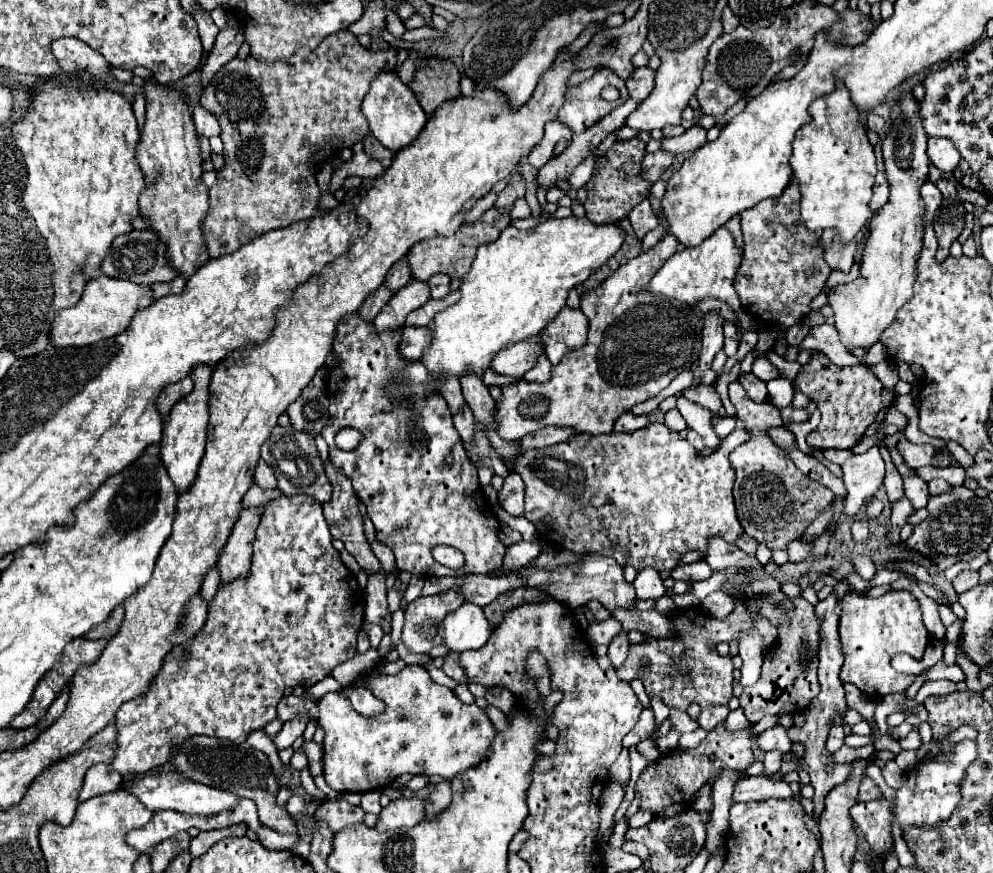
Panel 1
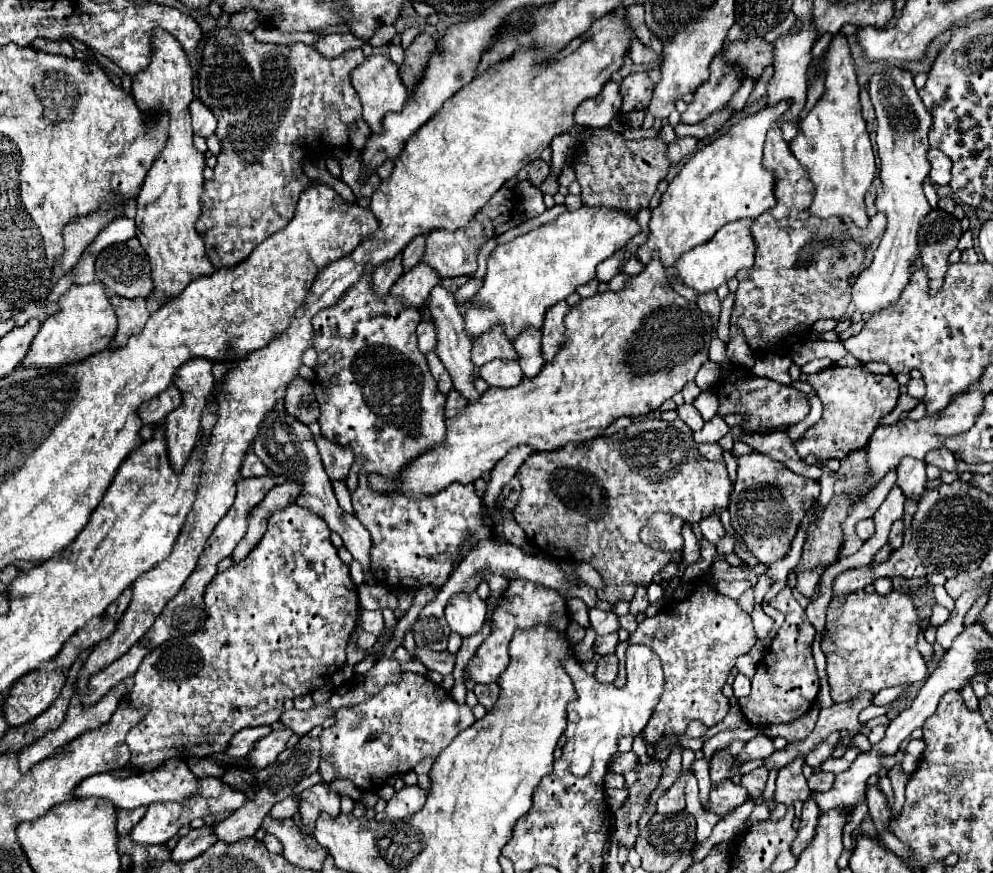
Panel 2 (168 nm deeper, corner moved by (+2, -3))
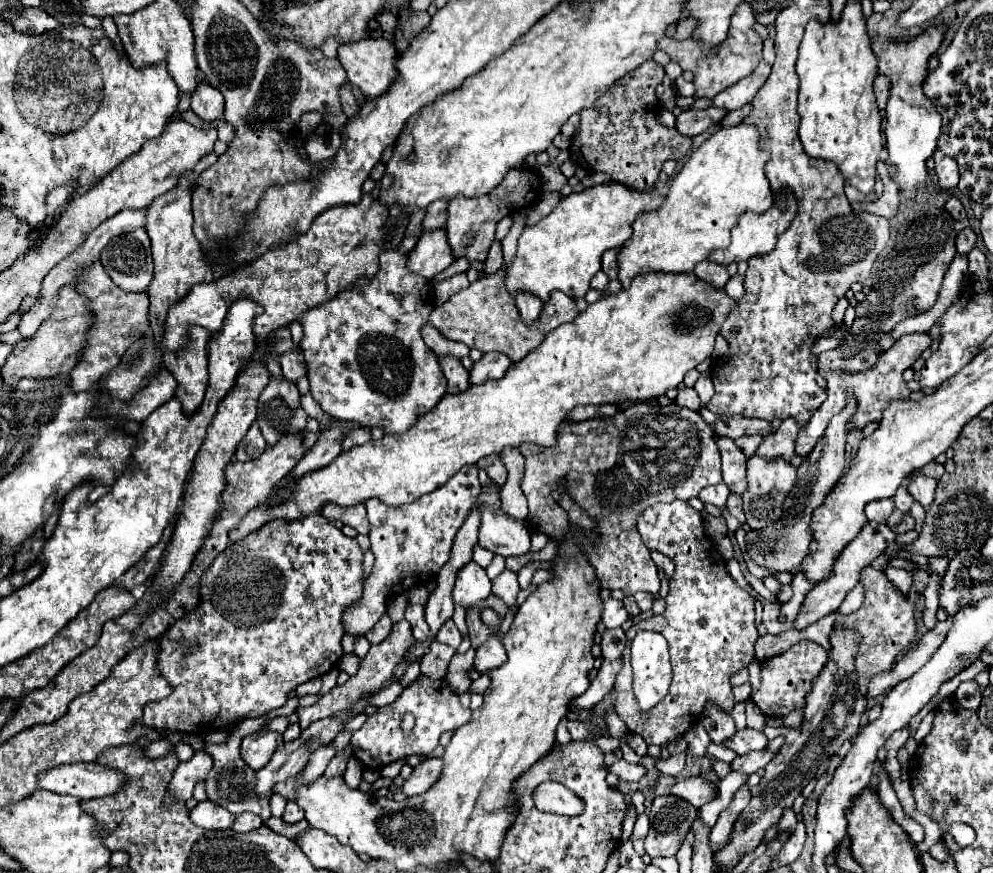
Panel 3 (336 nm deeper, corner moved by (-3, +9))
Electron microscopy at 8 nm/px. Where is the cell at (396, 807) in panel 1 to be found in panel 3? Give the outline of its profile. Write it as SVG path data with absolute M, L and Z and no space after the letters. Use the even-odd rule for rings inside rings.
M424 758L412 772L412 776L400 788L408 798L424 794L440 776L442 760L440 758Z

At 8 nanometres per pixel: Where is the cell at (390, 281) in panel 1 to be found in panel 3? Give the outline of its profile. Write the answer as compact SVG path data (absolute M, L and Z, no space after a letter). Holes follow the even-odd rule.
M432 202L422 220L422 230L442 228L446 222L446 206L448 206L448 202Z

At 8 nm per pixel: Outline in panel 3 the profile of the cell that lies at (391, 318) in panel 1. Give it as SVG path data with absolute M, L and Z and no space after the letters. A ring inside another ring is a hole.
M432 230L420 236L416 248L408 254L406 268L426 280L432 280L436 274L444 272L452 262L454 258L446 242L444 230Z

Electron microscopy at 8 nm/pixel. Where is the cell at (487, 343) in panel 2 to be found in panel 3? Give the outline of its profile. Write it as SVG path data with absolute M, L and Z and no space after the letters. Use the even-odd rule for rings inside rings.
M498 270L496 274L482 274L476 282L472 282L468 288L452 294L444 304L436 306L430 314L430 324L444 334L446 338L454 342L464 342L470 348L476 348L480 352L504 352L512 362L522 360L528 352L538 348L548 332L558 328L560 324L572 322L576 318L578 308L570 296L556 290L552 292L550 300L544 304L542 314L536 322L536 326L526 326L520 320L520 314L516 310L514 298L508 294L504 286L504 270Z

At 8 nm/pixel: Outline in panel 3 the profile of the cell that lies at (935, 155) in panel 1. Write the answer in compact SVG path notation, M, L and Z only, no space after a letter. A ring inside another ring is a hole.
M940 150L934 152L934 172L938 176L938 184L944 188L944 190L950 190L950 188L956 188L958 184L958 166L956 166L956 160L954 158L948 158L946 154L940 154Z

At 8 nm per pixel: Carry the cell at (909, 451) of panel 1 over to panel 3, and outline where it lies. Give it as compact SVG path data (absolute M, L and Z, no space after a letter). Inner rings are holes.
M914 470L908 476L908 492L914 496L916 502L920 502L924 508L928 508L934 500L934 490L936 490L936 480L930 476L924 476L920 470Z

